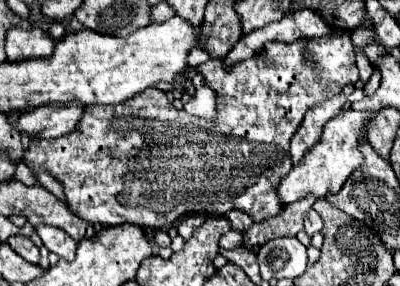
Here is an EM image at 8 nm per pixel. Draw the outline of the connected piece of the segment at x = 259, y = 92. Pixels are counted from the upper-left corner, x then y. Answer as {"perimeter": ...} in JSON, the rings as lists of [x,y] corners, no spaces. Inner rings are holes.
{"perimeter":[[[326,34],[322,38],[304,38],[304,40],[296,40],[296,42],[266,42],[262,52],[258,52],[256,56],[236,62],[230,70],[224,68],[222,60],[208,60],[204,64],[200,64],[196,68],[196,72],[202,72],[204,76],[204,84],[208,84],[214,92],[216,92],[216,116],[212,120],[202,120],[202,118],[194,118],[194,116],[184,116],[180,110],[176,110],[172,104],[168,104],[168,98],[164,92],[156,90],[156,88],[146,88],[146,92],[138,92],[134,94],[130,100],[124,100],[122,104],[116,106],[90,106],[84,108],[84,114],[80,118],[80,122],[76,124],[76,128],[66,134],[60,136],[56,140],[34,140],[30,142],[28,150],[24,152],[22,160],[26,166],[30,166],[30,170],[34,172],[34,176],[38,176],[40,170],[50,172],[52,178],[56,178],[62,186],[64,186],[64,198],[66,198],[66,206],[70,208],[72,214],[76,214],[78,218],[86,220],[90,226],[118,226],[124,222],[130,224],[138,224],[138,226],[148,226],[148,228],[166,228],[170,224],[176,224],[180,220],[184,220],[186,216],[202,216],[202,218],[210,218],[210,216],[224,216],[230,210],[242,210],[248,216],[252,216],[254,222],[258,220],[266,220],[274,214],[278,214],[278,210],[282,210],[282,206],[278,204],[278,196],[274,192],[274,184],[278,184],[278,180],[282,176],[286,176],[286,172],[290,172],[292,168],[292,160],[290,160],[290,138],[294,136],[294,132],[298,130],[298,124],[302,122],[302,116],[306,114],[306,108],[310,108],[310,104],[318,102],[318,100],[326,100],[326,96],[336,96],[342,92],[342,88],[346,84],[354,84],[358,82],[360,76],[354,60],[354,44],[350,40],[348,34]],[[168,122],[176,122],[174,130],[170,130],[172,126],[168,126]]]}

